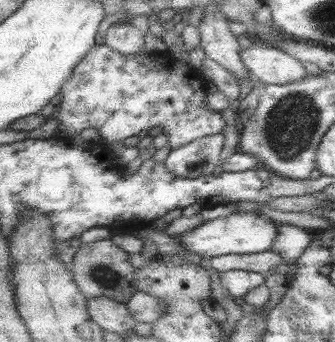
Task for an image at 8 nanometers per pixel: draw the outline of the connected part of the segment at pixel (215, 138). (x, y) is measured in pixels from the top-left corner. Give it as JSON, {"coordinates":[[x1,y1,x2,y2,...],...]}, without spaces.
{"coordinates":[[222,132,199,138,194,143,171,150,166,156,164,166,176,178,188,180,213,174,221,162,222,146,224,146]]}

